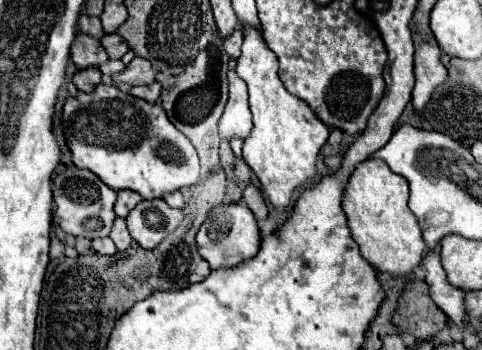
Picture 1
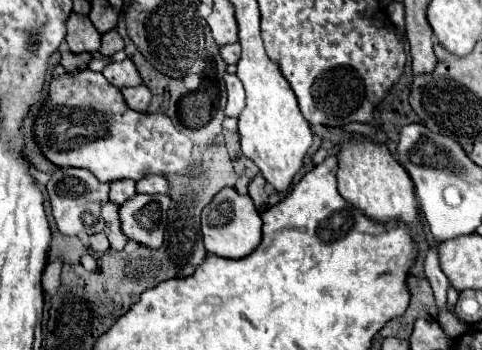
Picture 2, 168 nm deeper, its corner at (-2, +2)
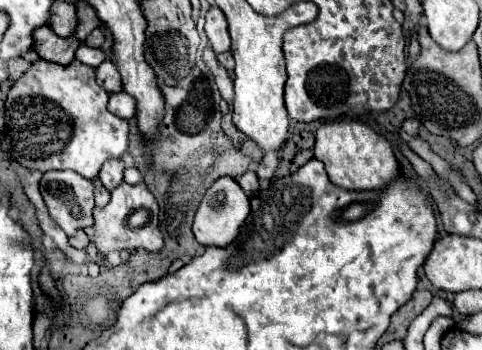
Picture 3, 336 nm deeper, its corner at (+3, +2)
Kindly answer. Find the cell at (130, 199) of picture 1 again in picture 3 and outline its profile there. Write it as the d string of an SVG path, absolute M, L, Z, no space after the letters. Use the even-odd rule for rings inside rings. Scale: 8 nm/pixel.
M108 160L108 162L104 162L104 168L100 168L98 178L102 180L102 184L108 190L114 190L116 186L122 184L122 170L124 170L122 160Z

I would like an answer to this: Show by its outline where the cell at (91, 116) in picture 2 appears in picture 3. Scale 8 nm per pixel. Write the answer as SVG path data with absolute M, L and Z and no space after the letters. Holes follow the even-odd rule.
M36 60L30 68L12 84L6 98L6 126L4 126L4 142L12 154L12 158L24 168L32 168L38 172L48 170L74 170L84 178L96 178L100 166L106 160L122 158L128 148L128 122L108 114L108 92L96 84L94 68L72 60L68 66L60 66L48 60Z

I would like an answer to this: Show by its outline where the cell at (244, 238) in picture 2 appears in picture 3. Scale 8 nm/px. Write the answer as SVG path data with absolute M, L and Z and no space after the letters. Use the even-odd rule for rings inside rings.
M222 176L206 190L196 210L192 232L202 246L228 246L238 236L238 230L248 214L250 214L250 202L240 184L230 176Z

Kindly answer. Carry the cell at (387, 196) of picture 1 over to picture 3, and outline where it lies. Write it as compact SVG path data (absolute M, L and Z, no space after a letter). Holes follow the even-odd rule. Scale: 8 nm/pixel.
M340 120L340 122L322 124L316 132L314 158L324 162L330 182L346 190L382 188L390 184L398 172L398 162L392 144L374 128L358 120Z

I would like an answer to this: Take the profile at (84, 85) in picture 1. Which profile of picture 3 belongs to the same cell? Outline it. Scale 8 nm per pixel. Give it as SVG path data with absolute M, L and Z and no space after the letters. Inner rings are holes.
M40 26L32 34L34 34L34 50L38 52L38 56L62 66L74 60L74 52L80 46L78 38L74 36L60 38L58 34L52 32L50 26Z

